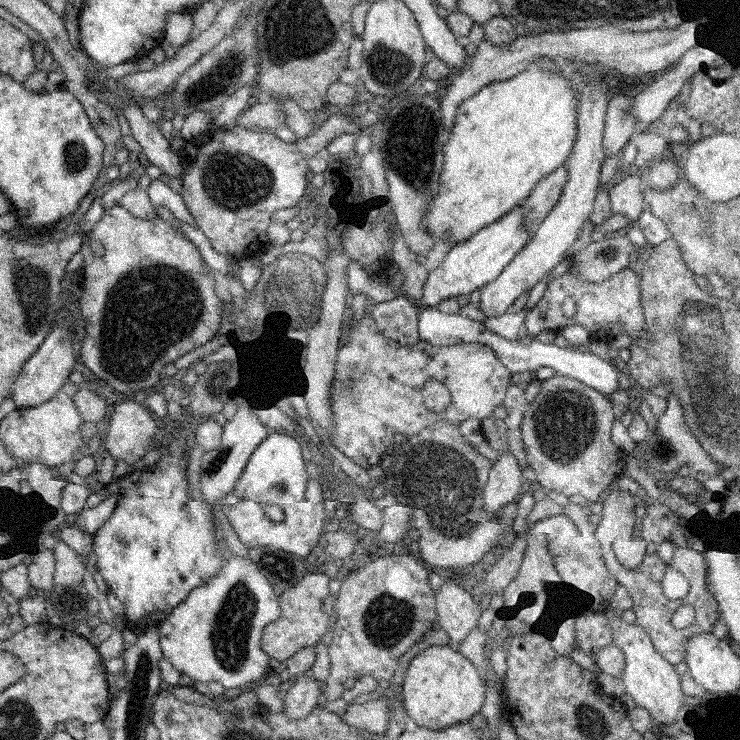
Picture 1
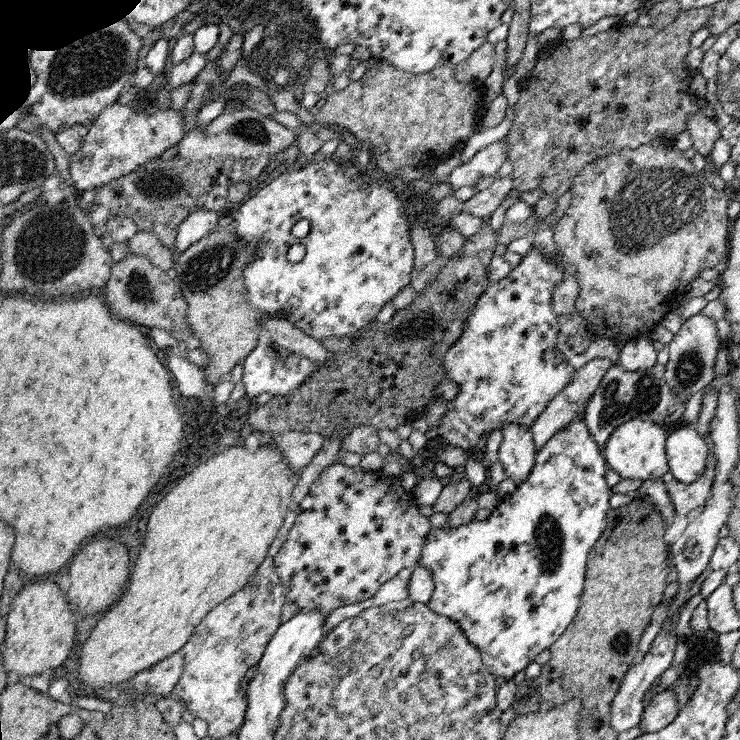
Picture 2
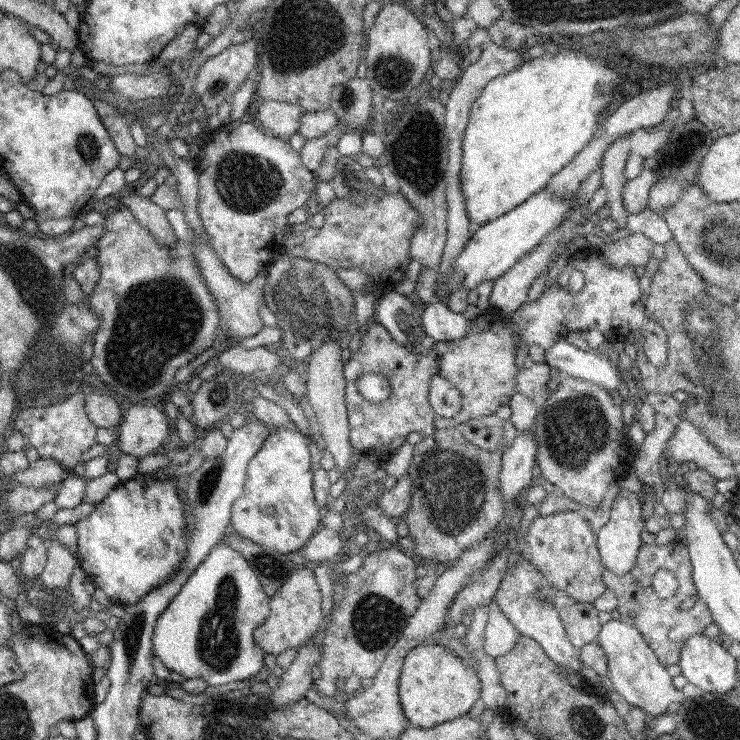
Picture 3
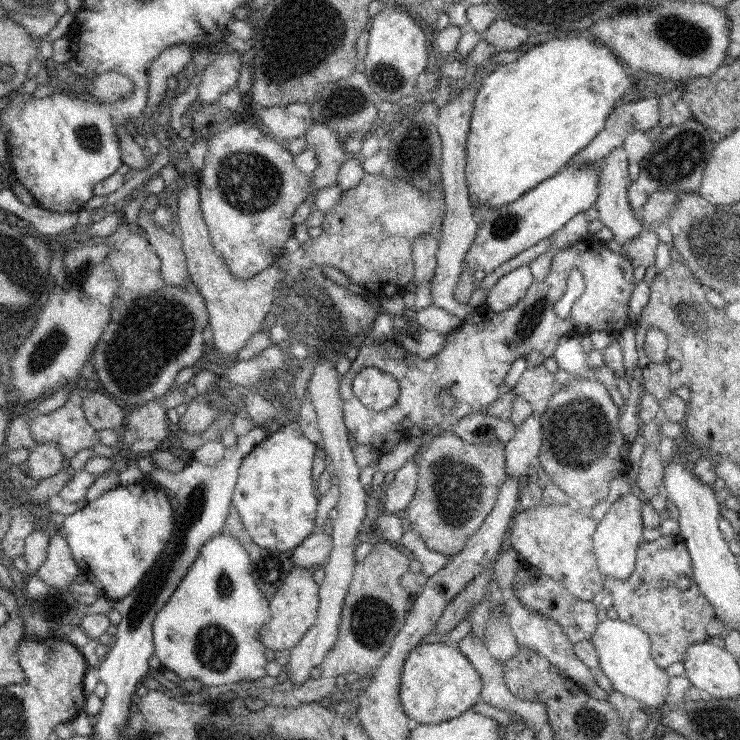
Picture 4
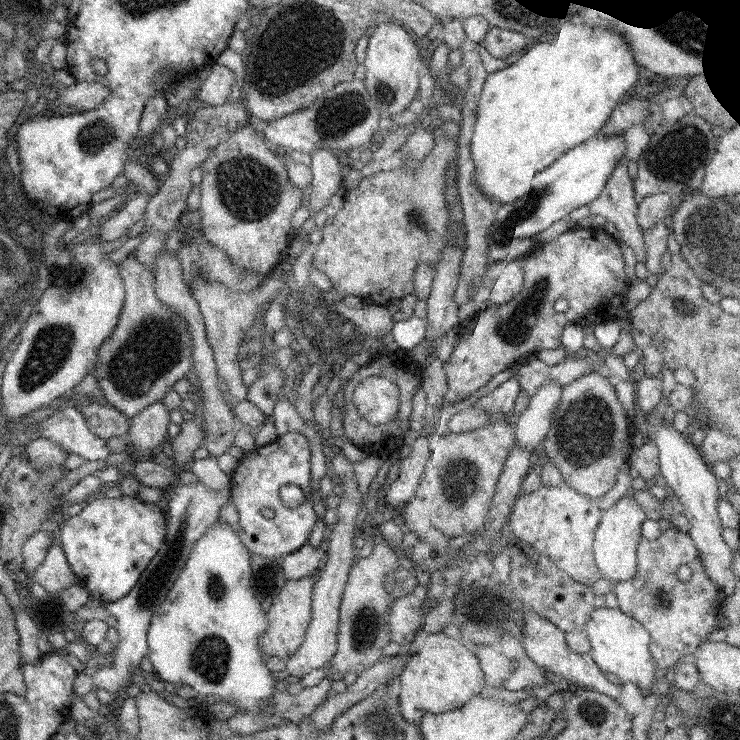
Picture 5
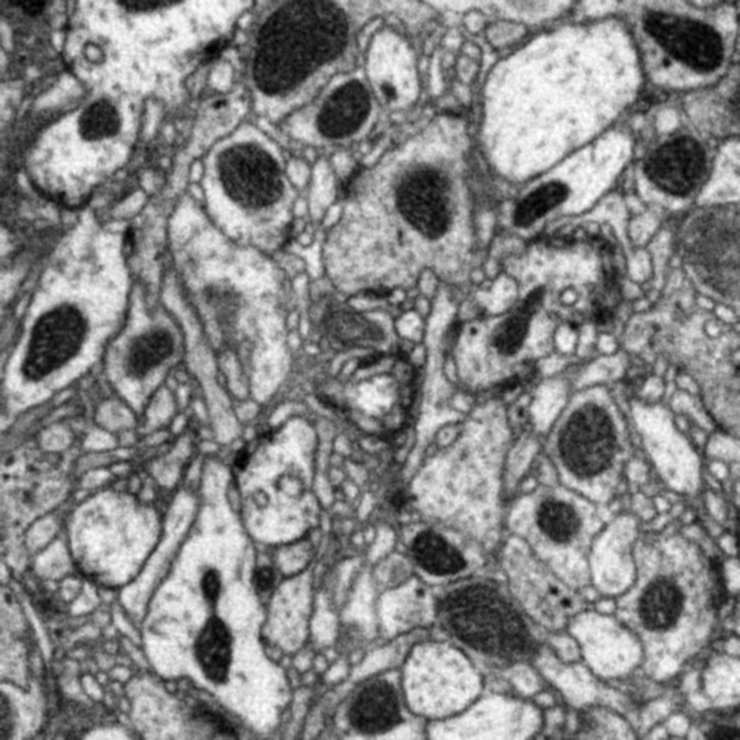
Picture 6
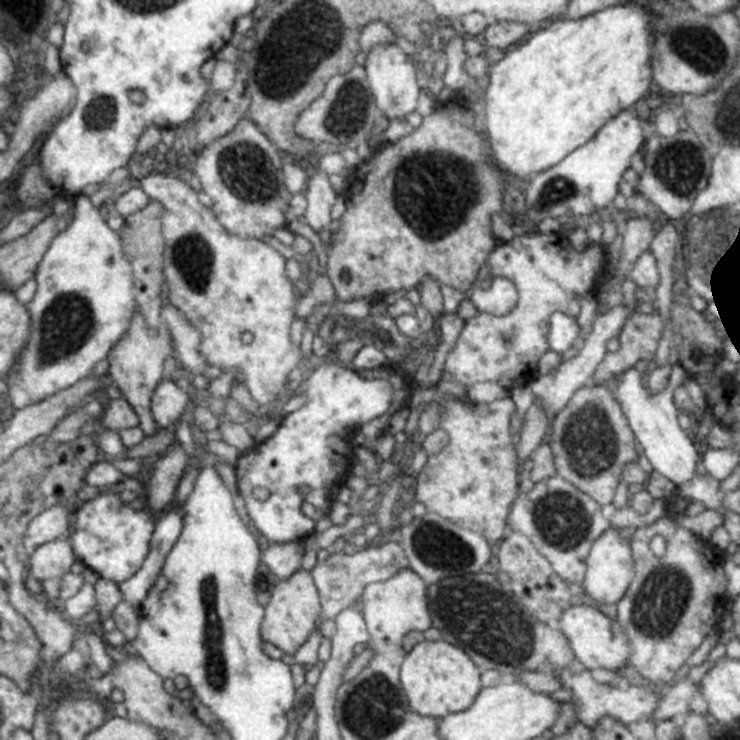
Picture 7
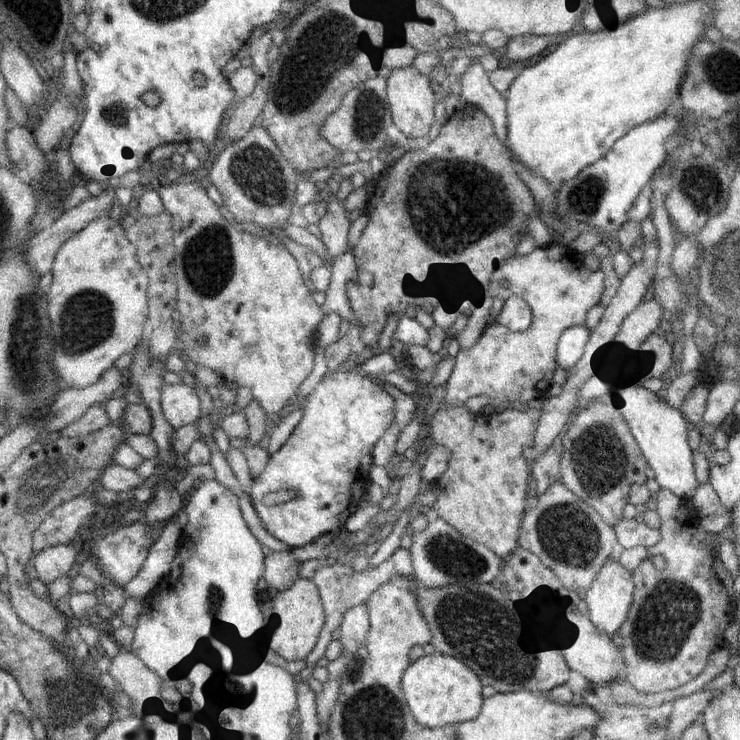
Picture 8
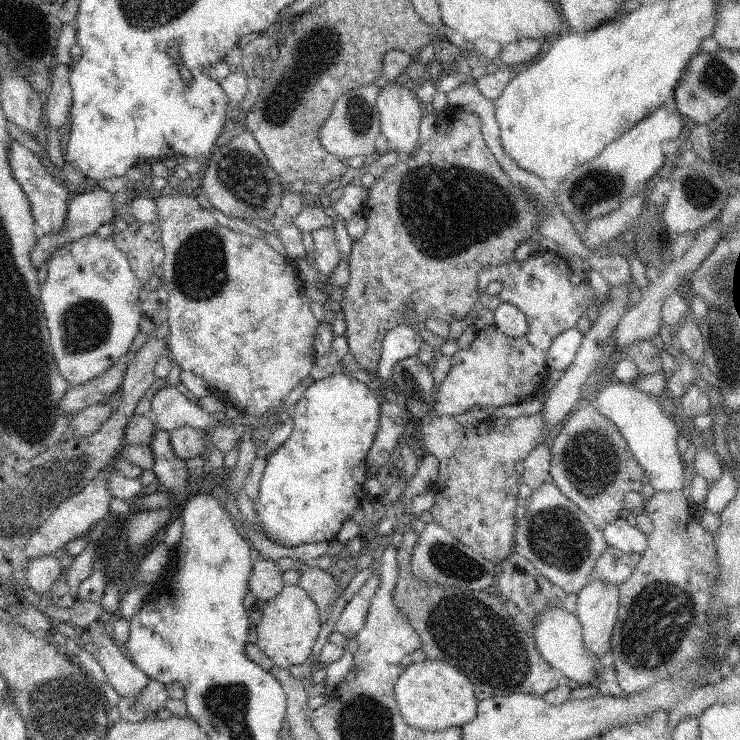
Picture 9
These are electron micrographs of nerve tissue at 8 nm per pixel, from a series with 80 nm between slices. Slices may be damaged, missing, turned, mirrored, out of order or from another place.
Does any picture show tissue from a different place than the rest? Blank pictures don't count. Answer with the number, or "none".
2

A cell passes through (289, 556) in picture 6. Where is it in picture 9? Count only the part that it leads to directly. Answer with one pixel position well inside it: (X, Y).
(268, 580)

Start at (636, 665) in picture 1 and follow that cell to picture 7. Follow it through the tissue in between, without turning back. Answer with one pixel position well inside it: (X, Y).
(600, 642)

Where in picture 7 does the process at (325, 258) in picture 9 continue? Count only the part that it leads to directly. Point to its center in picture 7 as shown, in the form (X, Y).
(320, 197)

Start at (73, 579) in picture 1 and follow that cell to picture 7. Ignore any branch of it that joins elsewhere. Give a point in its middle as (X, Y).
(53, 561)

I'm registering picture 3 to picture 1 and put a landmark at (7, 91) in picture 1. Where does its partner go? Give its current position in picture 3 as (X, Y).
(16, 92)

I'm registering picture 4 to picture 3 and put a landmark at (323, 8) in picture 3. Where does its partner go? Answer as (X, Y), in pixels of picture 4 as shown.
(323, 8)

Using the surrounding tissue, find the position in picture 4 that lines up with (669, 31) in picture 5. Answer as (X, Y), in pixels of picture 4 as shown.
(667, 39)

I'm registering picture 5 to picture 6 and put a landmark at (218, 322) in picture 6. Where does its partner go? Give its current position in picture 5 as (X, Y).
(216, 330)

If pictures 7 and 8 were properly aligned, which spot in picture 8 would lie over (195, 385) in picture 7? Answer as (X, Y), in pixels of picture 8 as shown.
(205, 391)

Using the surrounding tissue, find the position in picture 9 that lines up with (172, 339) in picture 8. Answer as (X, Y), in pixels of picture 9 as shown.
(163, 346)

